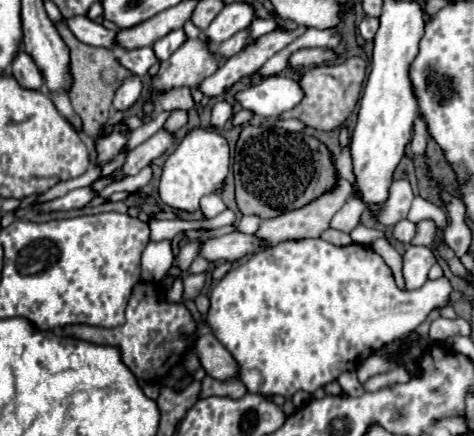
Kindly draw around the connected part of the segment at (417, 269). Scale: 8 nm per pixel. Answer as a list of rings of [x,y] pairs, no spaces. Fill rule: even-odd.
[[[410,245],[404,253],[404,281],[406,289],[418,289],[426,283],[430,267],[436,263],[436,255],[430,247]]]

